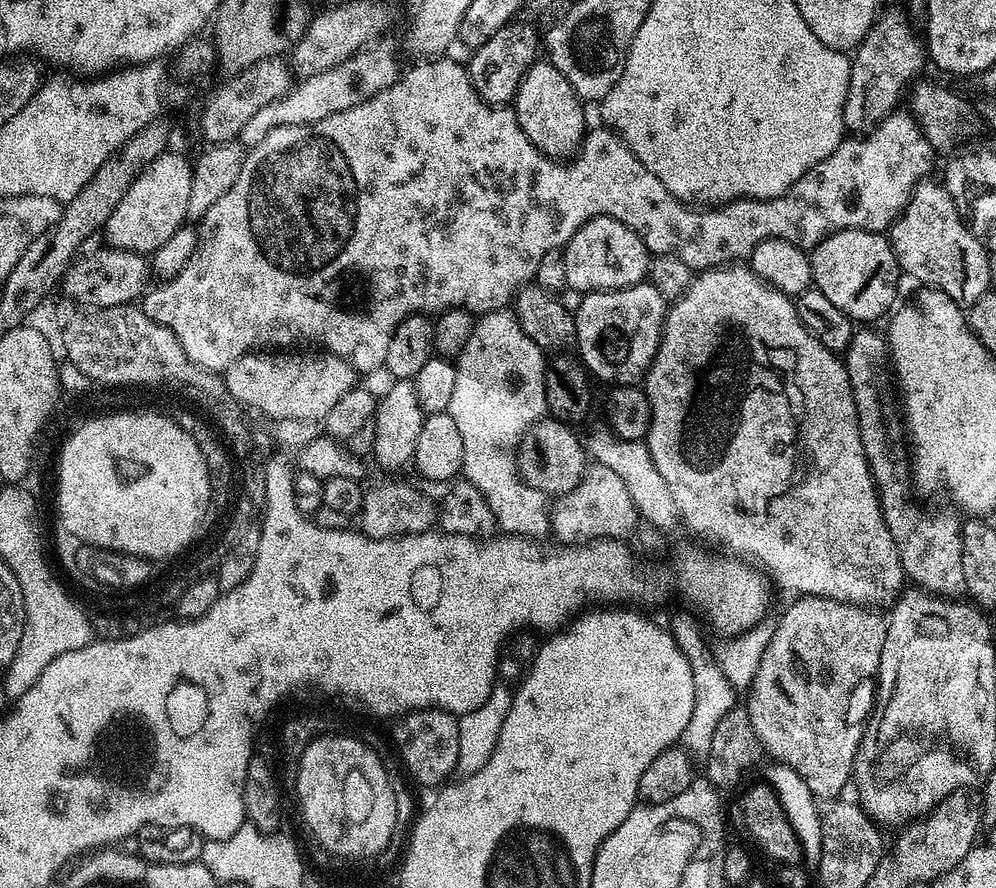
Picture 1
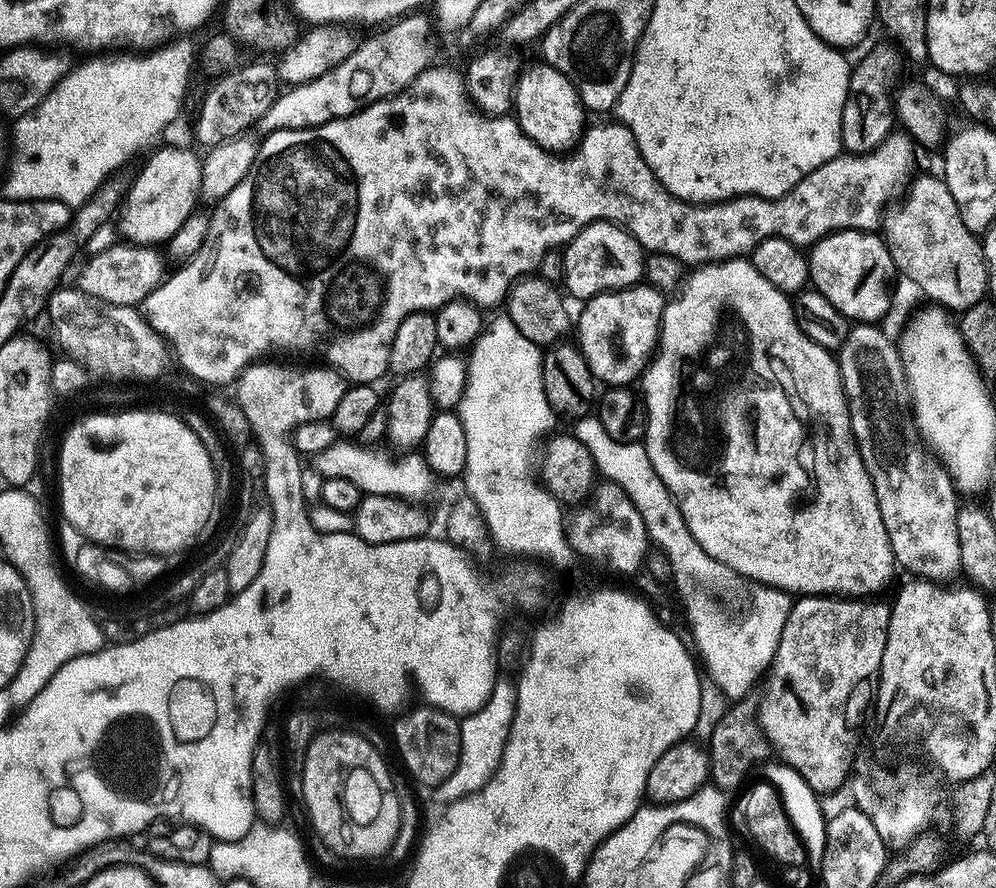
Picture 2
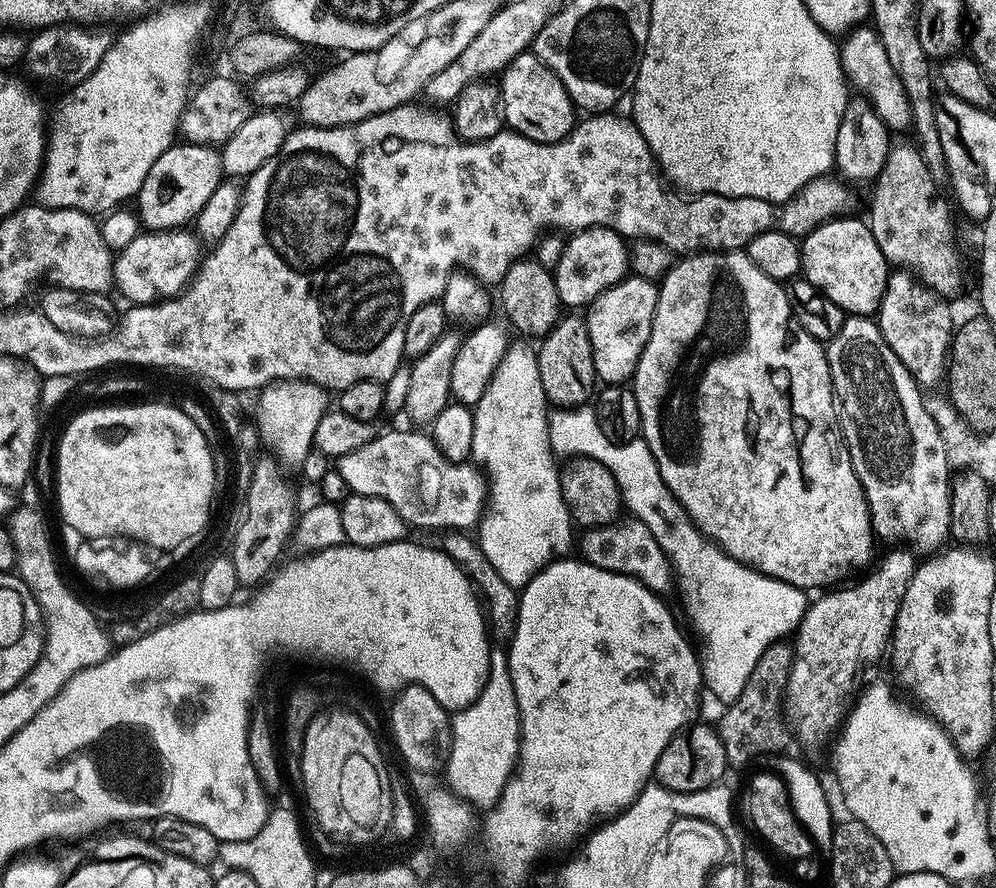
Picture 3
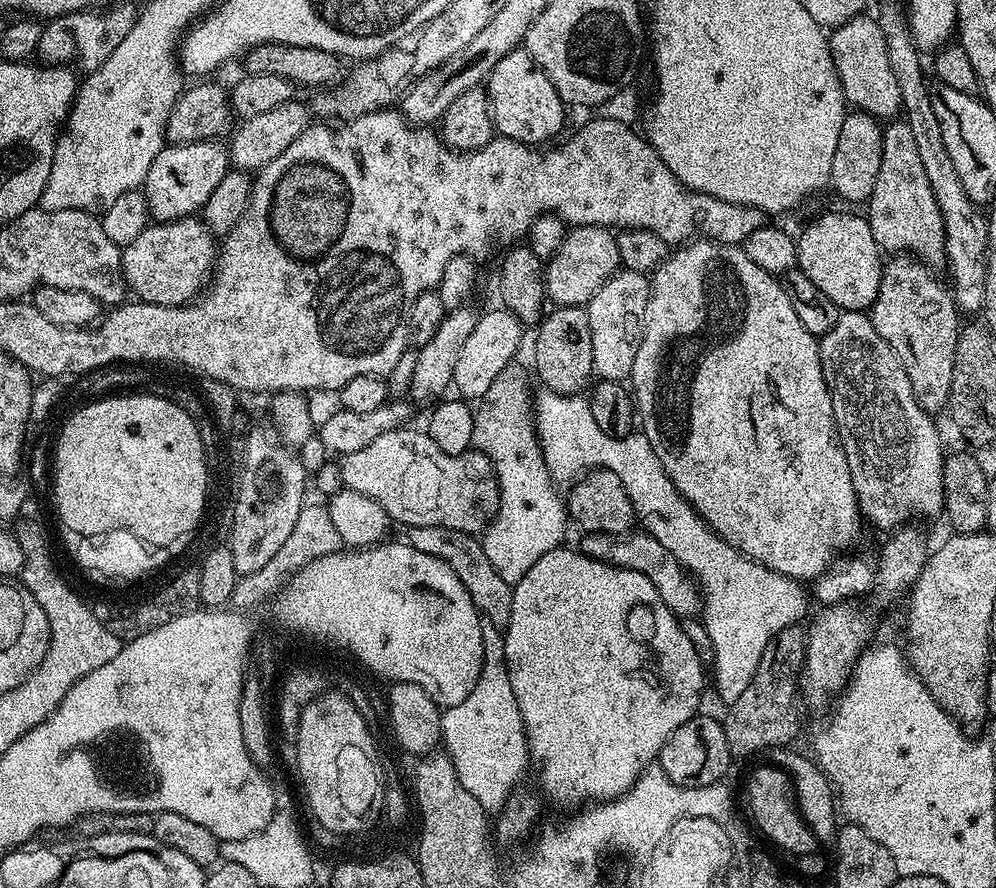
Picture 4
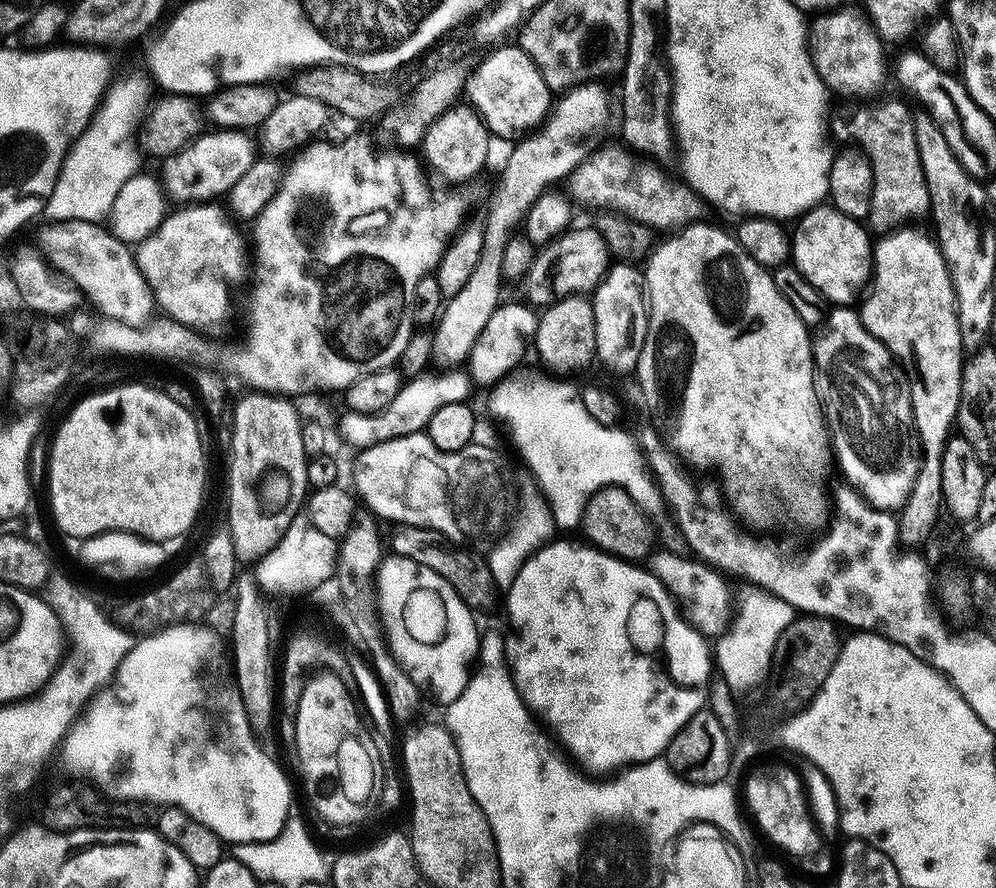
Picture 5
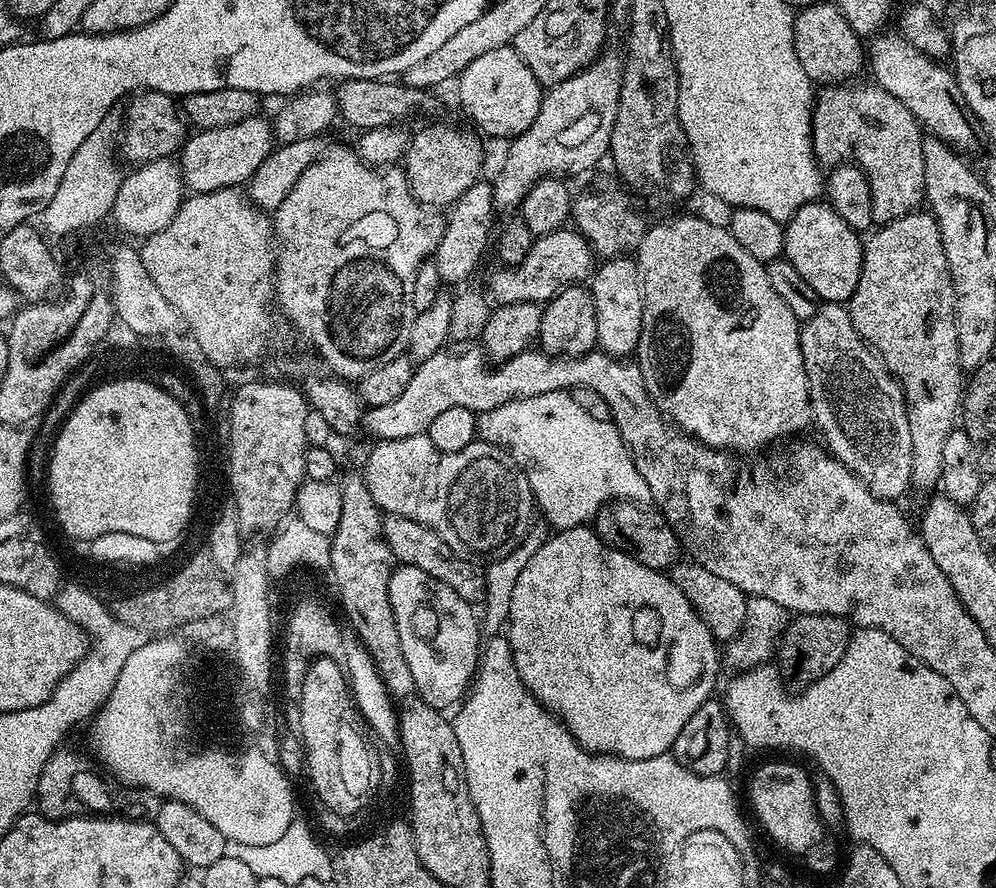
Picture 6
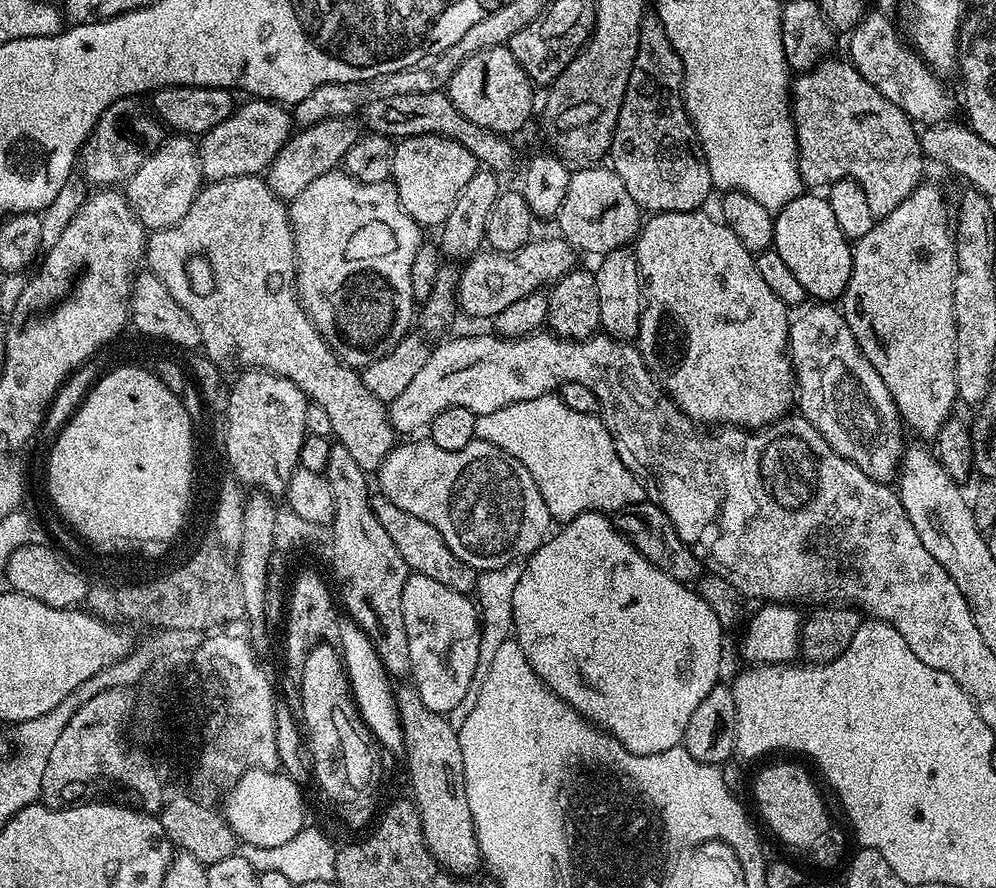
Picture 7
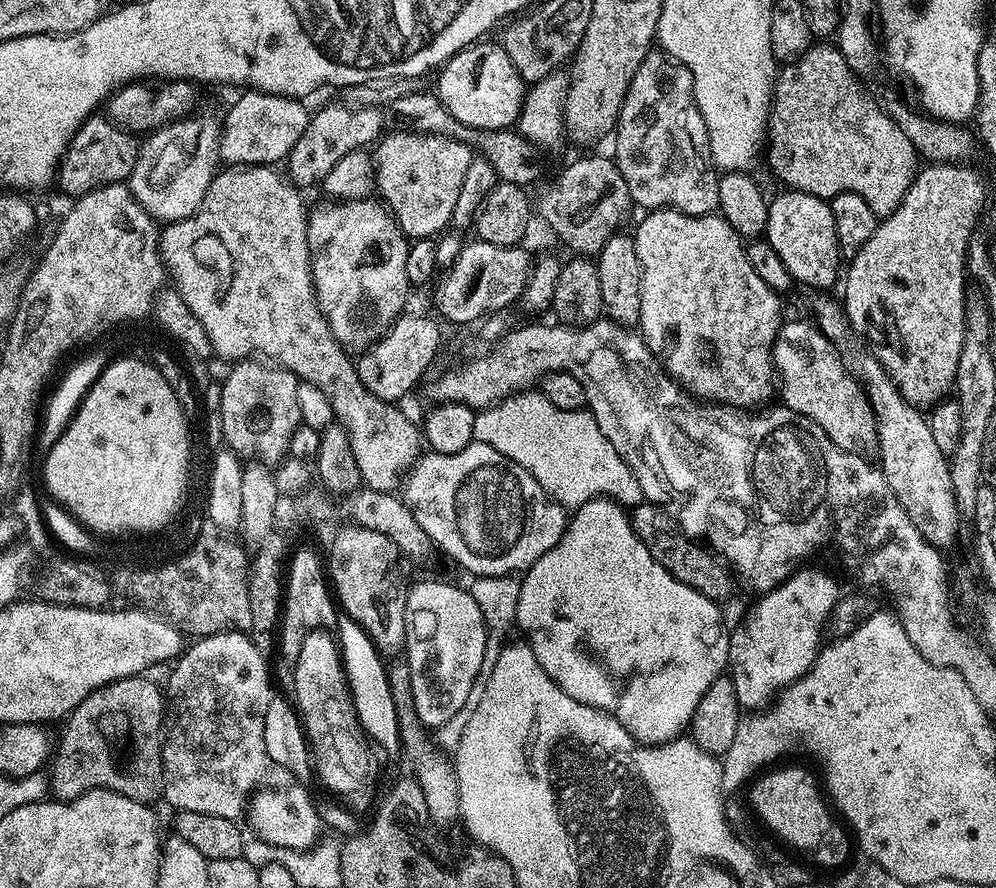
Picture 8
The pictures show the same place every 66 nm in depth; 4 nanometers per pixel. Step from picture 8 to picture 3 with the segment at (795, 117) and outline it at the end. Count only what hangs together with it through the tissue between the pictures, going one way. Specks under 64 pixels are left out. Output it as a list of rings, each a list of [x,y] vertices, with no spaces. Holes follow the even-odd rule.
[[[897,143],[890,148],[880,175],[874,181],[876,189],[872,192],[866,223],[889,265],[915,276],[937,296],[953,298],[964,284],[964,260],[956,245],[953,209],[949,197],[944,197],[936,185],[937,173],[930,171],[919,147],[909,144]]]

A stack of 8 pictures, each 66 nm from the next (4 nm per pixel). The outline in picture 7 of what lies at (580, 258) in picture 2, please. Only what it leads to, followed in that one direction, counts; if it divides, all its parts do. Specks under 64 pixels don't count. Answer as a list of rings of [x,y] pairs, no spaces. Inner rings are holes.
[[[563,238],[556,240],[533,239],[517,252],[481,250],[460,268],[460,281],[456,290],[458,308],[468,316],[495,318],[510,302],[526,298],[532,292],[547,289],[571,272],[578,264],[578,253]]]

